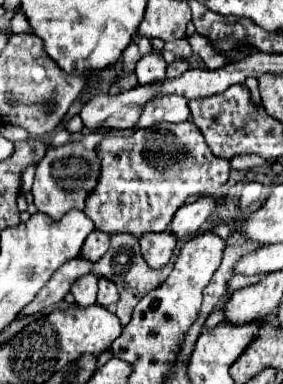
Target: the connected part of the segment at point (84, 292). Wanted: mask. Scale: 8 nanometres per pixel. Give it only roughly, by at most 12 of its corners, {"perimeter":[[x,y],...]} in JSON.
{"perimeter":[[84,274],[70,290],[76,304],[96,302],[98,276]]}

